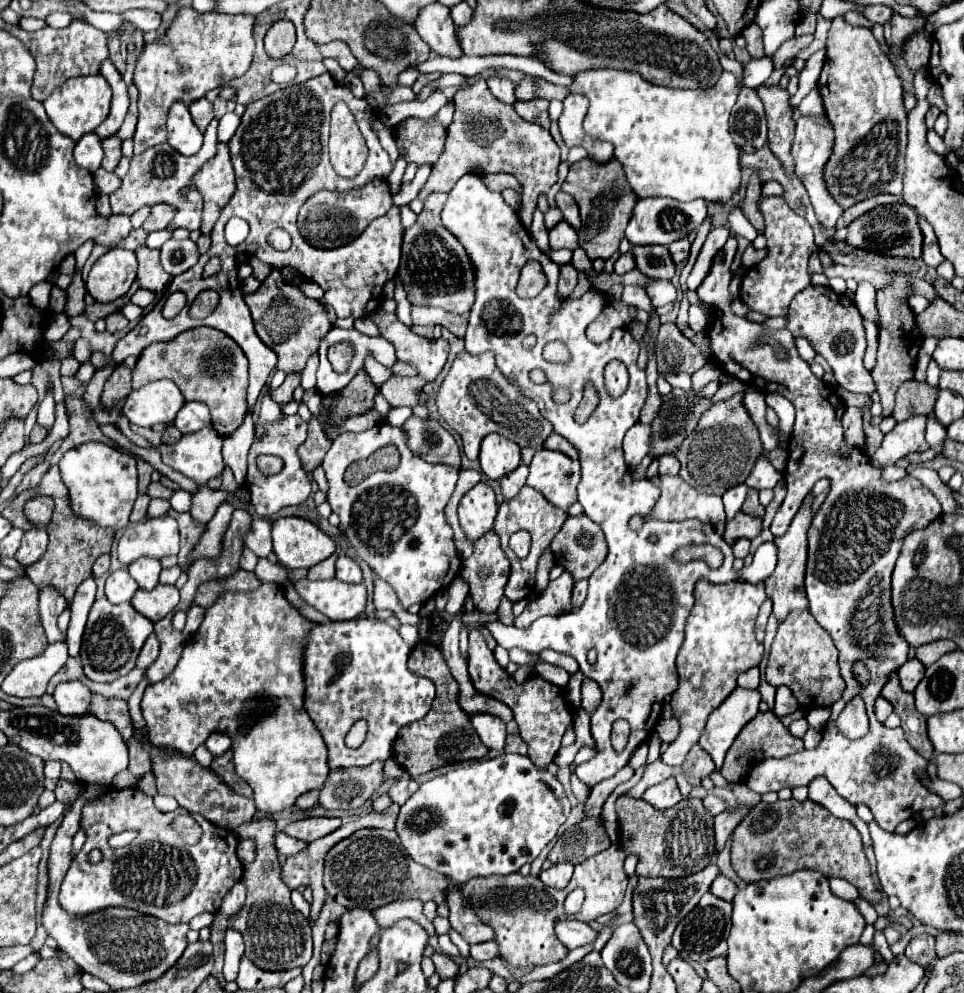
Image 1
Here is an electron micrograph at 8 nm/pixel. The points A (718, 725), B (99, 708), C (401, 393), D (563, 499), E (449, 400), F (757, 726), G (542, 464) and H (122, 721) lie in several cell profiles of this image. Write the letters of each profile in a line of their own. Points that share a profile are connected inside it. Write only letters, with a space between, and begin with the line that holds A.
A
B H
C
D G
E
F

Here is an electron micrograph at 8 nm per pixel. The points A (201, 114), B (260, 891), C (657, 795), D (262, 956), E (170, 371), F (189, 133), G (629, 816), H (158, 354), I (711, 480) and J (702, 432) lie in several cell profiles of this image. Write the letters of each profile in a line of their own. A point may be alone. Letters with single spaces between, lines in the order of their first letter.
A
B D
C
E H
F
G
I J

